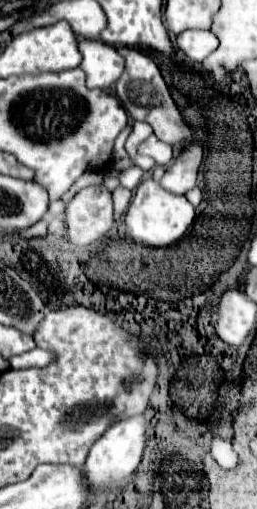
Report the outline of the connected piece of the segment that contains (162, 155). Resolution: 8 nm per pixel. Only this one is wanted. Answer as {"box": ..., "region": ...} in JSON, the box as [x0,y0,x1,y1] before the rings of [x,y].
{"box":[138,135,174,165],"region":[[[150,135],[150,139],[142,141],[142,143],[138,145],[138,153],[152,157],[158,165],[168,165],[168,163],[172,163],[172,159],[174,159],[172,147],[166,145],[166,143],[162,143],[162,141],[158,141],[156,135]]]}

